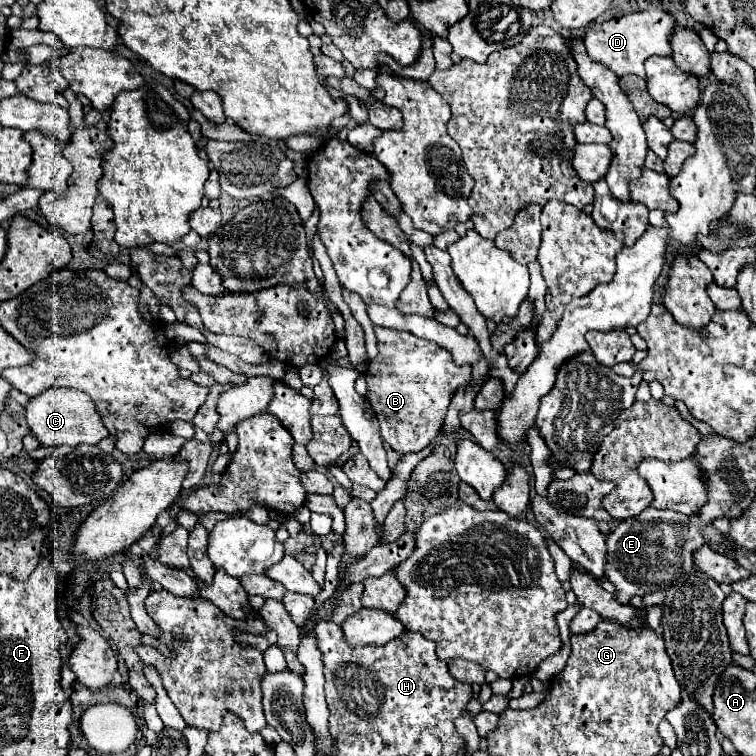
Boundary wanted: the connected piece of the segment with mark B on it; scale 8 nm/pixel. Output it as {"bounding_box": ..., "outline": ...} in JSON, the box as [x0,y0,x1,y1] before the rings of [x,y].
{"bounding_box":[365,327,471,453],"outline":[[[375,327],[379,355],[365,373],[367,399],[379,419],[381,437],[399,453],[417,453],[435,439],[443,427],[453,391],[471,379],[471,365],[455,365],[449,351],[433,341],[405,331]]]}

